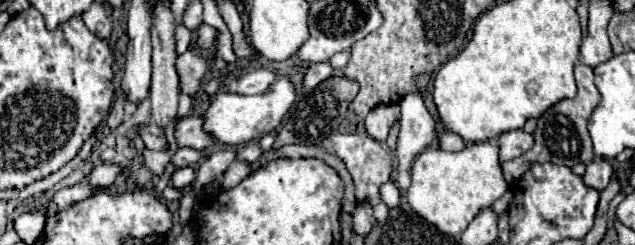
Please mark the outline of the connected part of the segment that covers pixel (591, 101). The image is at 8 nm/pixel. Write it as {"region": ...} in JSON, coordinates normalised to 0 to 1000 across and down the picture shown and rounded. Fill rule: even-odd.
{"region":[[[909,265],[906,273],[906,322],[909,322],[909,396],[906,404],[887,404],[880,420],[874,420],[868,445],[861,445],[849,486],[846,486],[846,527],[839,543],[843,559],[843,592],[833,624],[827,624],[827,641],[814,641],[808,657],[789,665],[789,690],[795,706],[795,731],[802,747],[814,739],[814,722],[820,722],[820,682],[833,682],[833,665],[839,657],[868,657],[877,673],[893,673],[902,682],[909,665],[931,665],[937,649],[934,624],[934,584],[924,535],[924,494],[931,478],[931,461],[937,453],[937,437],[946,412],[946,380],[940,371],[937,339],[934,339],[934,282],[924,265]],[[824,649],[824,673],[820,673]]]}

